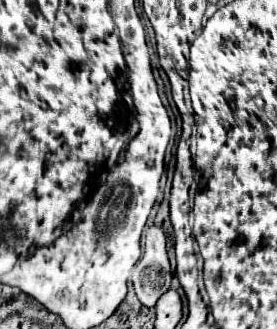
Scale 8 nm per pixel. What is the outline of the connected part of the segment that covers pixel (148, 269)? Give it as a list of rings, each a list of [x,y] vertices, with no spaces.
[[[159,226],[147,228],[145,254],[133,274],[133,288],[143,306],[153,308],[161,294],[171,288],[171,268],[167,258],[165,234]]]

